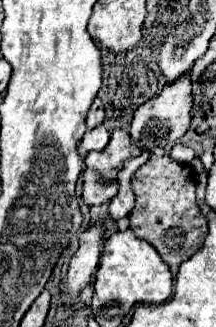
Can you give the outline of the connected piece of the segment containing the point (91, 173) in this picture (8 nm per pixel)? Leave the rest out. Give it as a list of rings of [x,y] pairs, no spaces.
[[[115,129],[111,141],[103,151],[93,151],[85,157],[85,181],[83,181],[83,201],[87,205],[109,203],[119,193],[117,173],[123,161],[137,157],[141,149],[131,141],[127,131]]]

